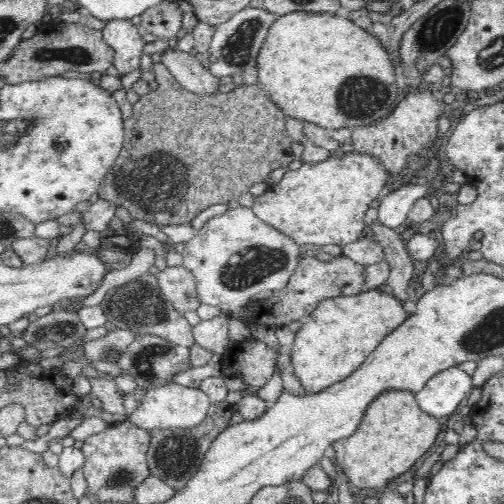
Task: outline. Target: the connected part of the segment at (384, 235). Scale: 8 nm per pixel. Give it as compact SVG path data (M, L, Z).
M379 219L364 228L367 233L380 241L385 258L391 264L391 271L385 282L387 292L398 299L406 314L410 315L412 308L414 309L414 302L407 295L406 288L413 274L411 253L406 249L402 239L398 238L398 230L382 224Z

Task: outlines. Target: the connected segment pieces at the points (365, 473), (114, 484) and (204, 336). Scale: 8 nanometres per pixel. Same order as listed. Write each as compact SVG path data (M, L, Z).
M381 389L369 398L358 425L348 437L334 440L330 454L350 480L352 487L380 489L391 484L391 479L406 472L428 450L437 438L443 422L420 409L415 394L408 389Z
M130 420L90 436L83 442L83 473L89 490L102 502L132 501L132 486L148 476L145 453L149 434Z
M220 312L214 318L201 320L193 326L195 342L212 352L222 353L229 344L228 338L228 312Z

